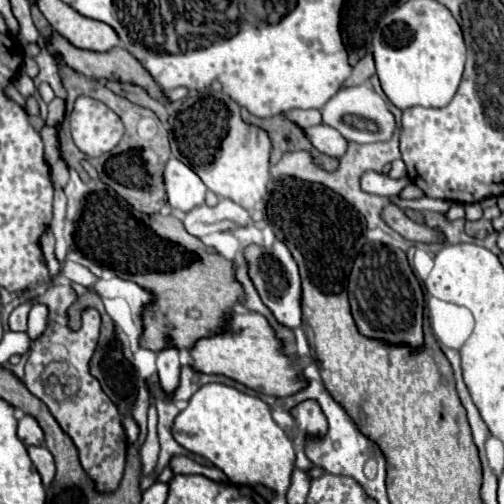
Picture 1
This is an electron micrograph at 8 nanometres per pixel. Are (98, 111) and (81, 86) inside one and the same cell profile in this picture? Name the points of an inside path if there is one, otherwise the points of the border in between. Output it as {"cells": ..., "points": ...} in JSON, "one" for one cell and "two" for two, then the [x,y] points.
{"cells":"two","points":[[69,113],[73,105],[75,104],[75,101],[80,96],[87,96],[93,98]]}

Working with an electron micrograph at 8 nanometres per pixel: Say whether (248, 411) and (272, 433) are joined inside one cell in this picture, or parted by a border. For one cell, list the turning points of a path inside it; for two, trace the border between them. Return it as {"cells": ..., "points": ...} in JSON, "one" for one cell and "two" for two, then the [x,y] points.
{"cells":"one","points":[[264,425]]}

